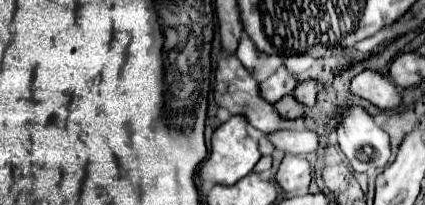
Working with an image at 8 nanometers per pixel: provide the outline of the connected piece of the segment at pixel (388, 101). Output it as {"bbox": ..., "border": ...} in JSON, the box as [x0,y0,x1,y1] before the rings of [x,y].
{"bbox":[350,70,400,110],"border":[[[364,70],[350,82],[350,92],[370,100],[374,106],[388,110],[400,104],[400,90],[386,76],[374,70]]]}

